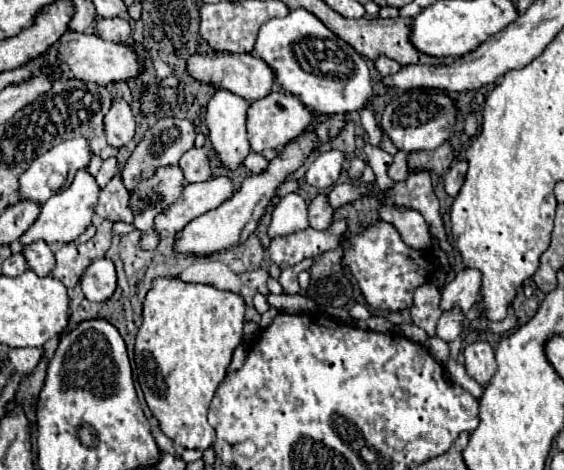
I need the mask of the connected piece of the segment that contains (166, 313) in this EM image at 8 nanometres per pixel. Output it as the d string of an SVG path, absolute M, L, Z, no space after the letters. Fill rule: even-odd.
M157 278L151 292L143 302L143 324L135 338L135 364L137 380L145 394L145 402L153 416L159 420L159 428L177 446L207 450L215 440L215 430L207 422L209 404L227 374L231 354L241 342L245 302L241 294L223 292L207 284L185 284L181 280Z

